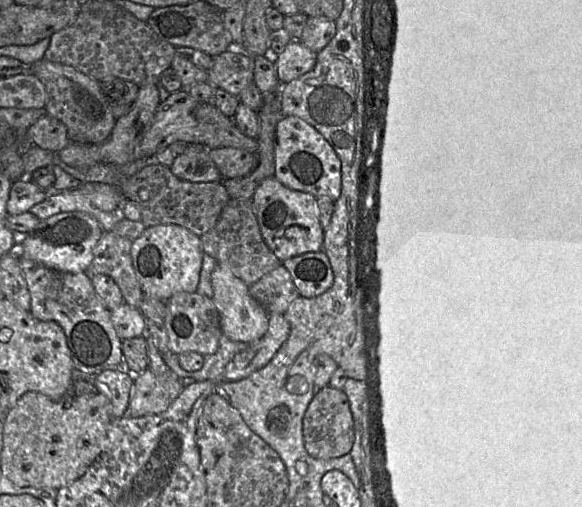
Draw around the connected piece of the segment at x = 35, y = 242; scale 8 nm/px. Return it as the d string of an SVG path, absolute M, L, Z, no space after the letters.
M62 212L39 222L19 244L22 257L36 261L46 267L63 272L82 273L93 259L93 251L104 230L100 224L84 212Z

